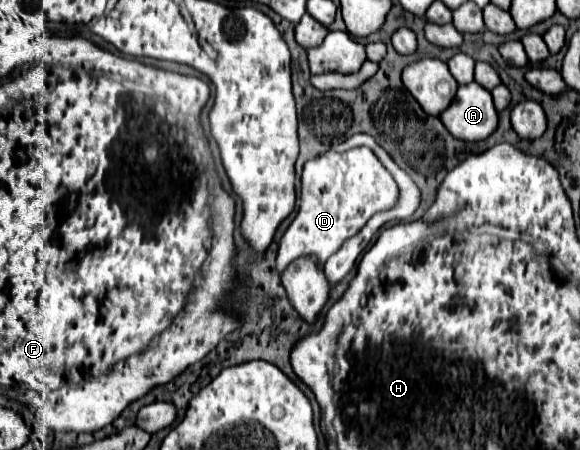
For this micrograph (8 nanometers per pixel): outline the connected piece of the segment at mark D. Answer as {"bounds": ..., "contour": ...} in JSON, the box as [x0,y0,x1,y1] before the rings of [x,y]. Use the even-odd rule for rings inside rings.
{"bounds":[276,147,398,274],"contour":[[[366,147],[350,149],[346,153],[324,153],[306,161],[302,173],[300,209],[284,239],[279,242],[276,270],[282,274],[292,261],[304,255],[316,255],[324,265],[326,259],[340,249],[346,237],[356,235],[374,213],[394,207],[396,197],[398,187],[394,179]]]}

